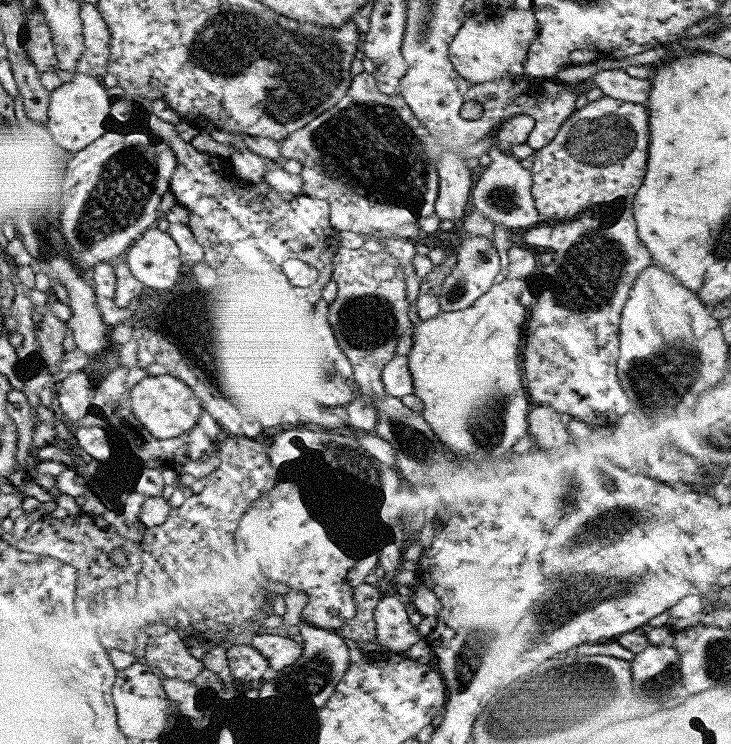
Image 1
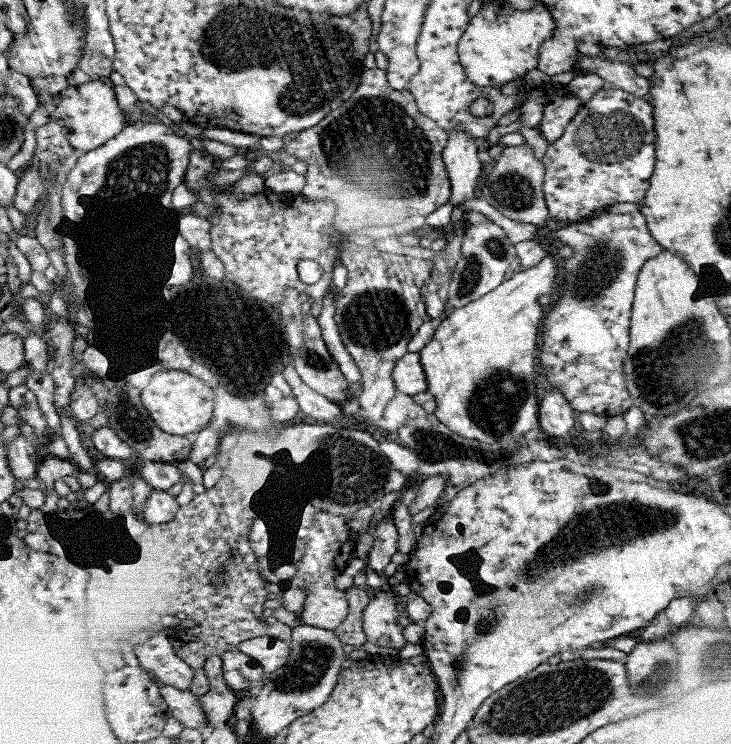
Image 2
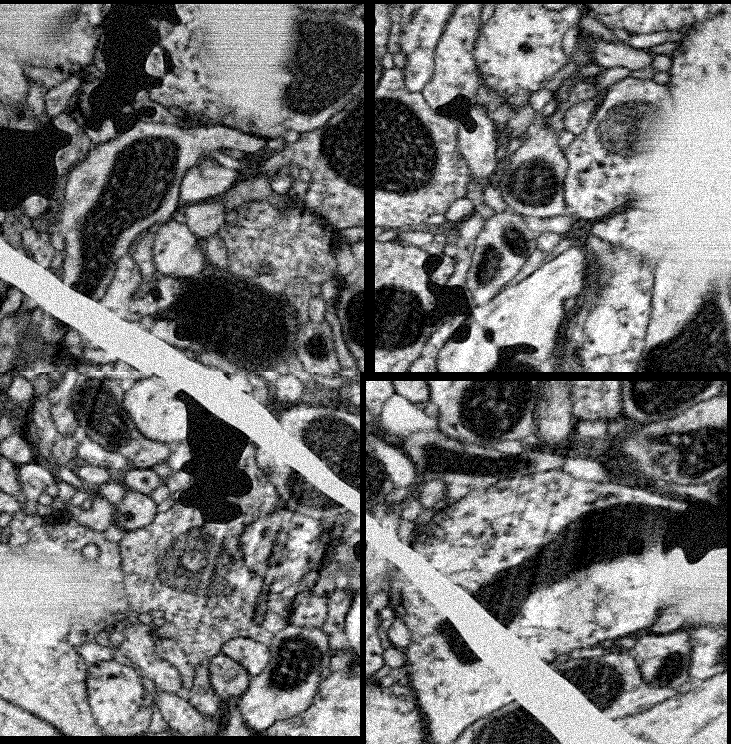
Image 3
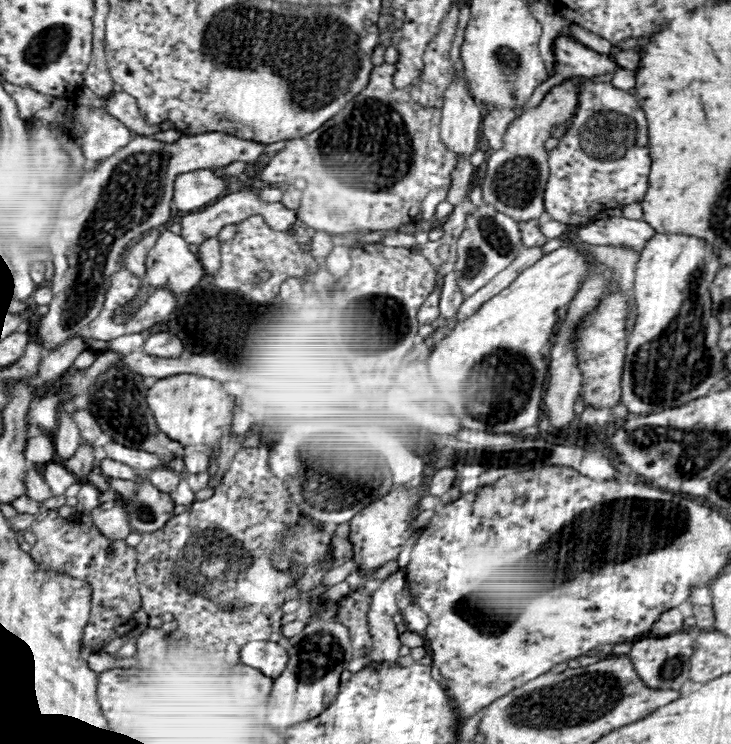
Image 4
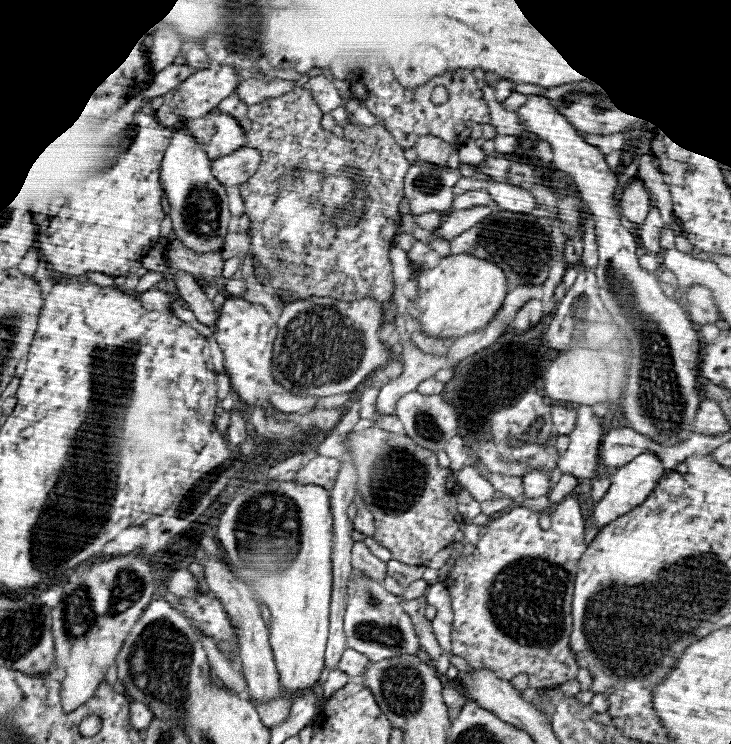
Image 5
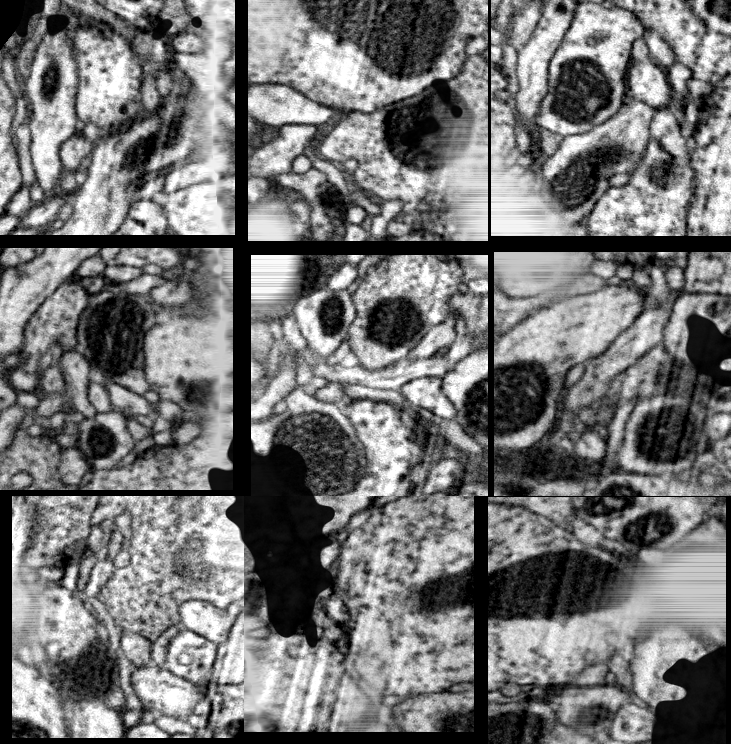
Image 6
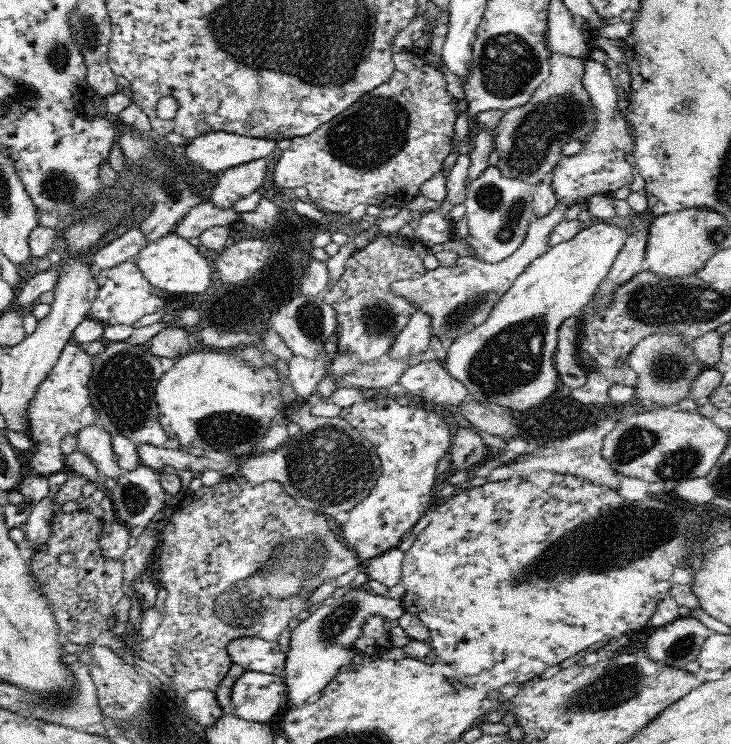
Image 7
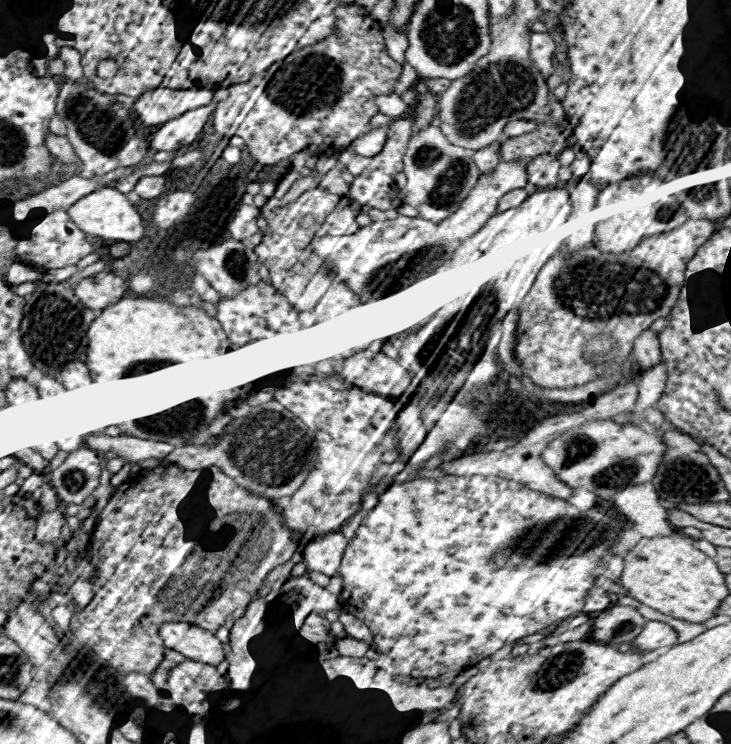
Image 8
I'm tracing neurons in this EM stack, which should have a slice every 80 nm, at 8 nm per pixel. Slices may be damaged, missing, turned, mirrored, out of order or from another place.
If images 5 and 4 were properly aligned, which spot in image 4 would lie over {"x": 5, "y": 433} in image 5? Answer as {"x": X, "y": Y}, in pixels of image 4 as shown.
{"x": 615, "y": 636}

